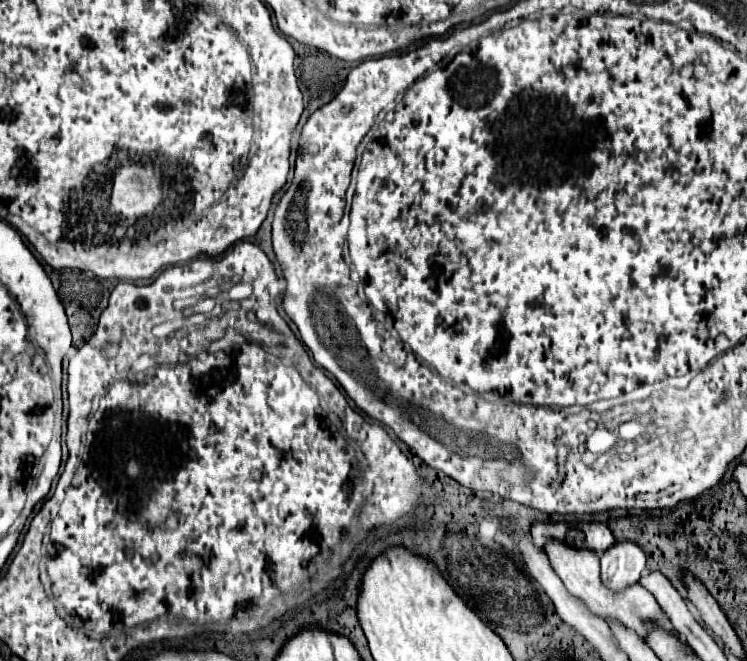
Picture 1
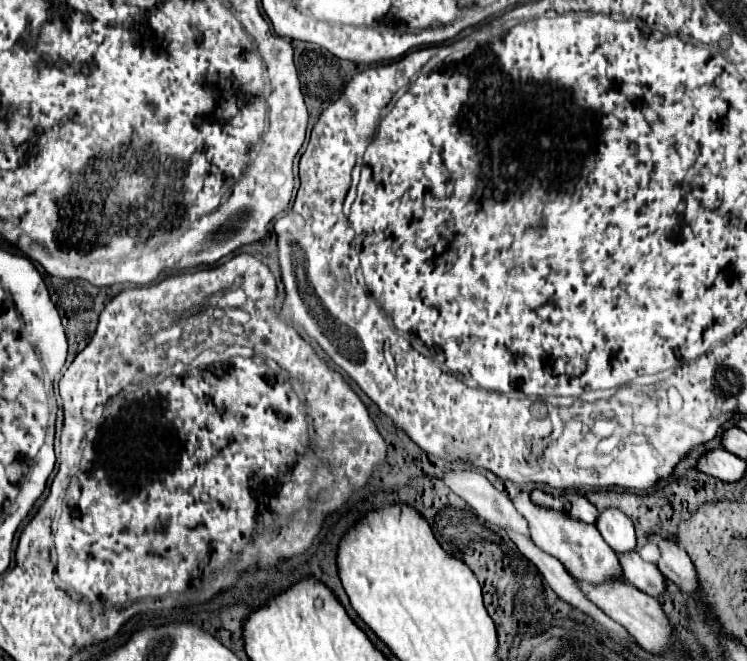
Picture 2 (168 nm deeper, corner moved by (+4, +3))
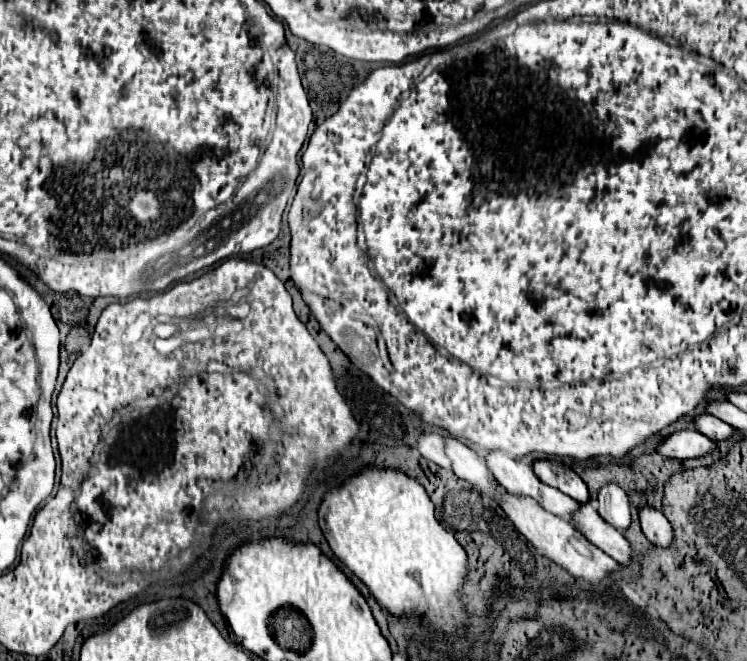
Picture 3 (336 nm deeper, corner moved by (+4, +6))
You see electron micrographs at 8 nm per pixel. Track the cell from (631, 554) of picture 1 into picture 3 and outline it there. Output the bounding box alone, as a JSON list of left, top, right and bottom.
[599,484,631,530]

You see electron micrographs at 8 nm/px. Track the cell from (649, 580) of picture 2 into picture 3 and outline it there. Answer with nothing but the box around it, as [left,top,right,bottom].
[577,504,633,566]

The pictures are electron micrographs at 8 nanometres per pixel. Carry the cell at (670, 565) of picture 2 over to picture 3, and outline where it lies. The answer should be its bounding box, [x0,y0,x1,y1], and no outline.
[639,508,673,548]

